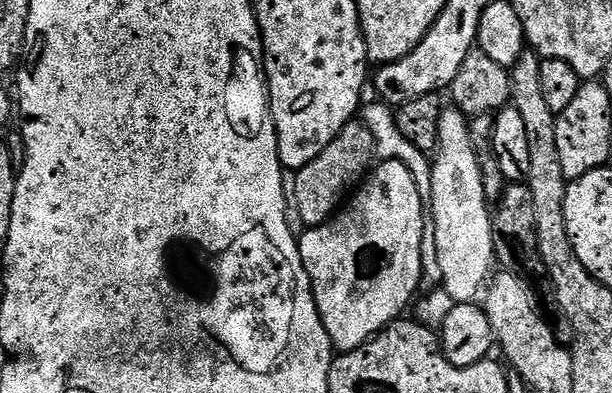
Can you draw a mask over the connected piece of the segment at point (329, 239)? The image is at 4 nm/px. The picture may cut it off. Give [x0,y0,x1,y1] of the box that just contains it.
[299,159,426,352]

